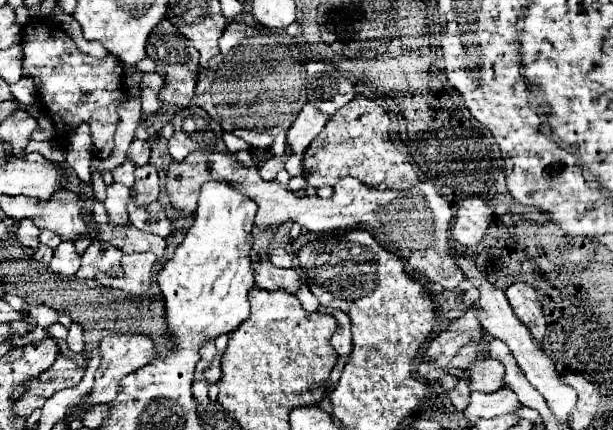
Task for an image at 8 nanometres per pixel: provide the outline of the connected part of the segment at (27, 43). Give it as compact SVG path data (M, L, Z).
M28 22L22 28L22 48L24 48L24 76L36 80L36 92L40 102L46 106L56 128L62 126L62 136L74 130L78 124L88 122L94 138L94 154L98 158L108 158L114 150L114 132L120 124L118 108L124 106L126 92L122 88L124 66L116 56L90 58L82 54L72 38L60 28L44 28L36 22Z

